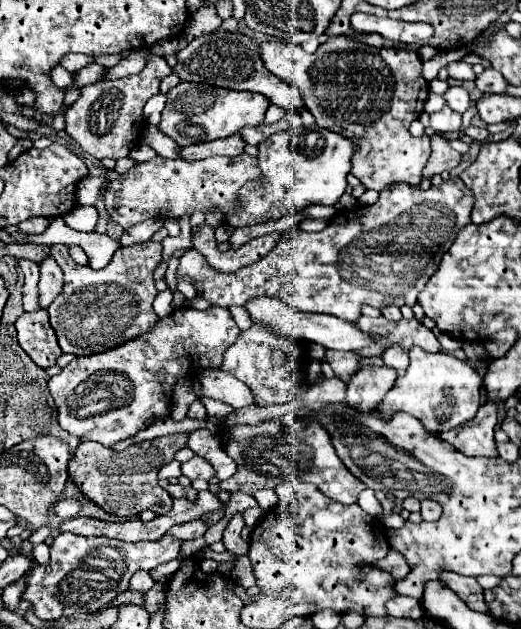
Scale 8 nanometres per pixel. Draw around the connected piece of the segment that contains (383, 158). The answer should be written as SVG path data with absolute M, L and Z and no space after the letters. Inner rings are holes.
M335 35L325 41L323 55L309 55L301 45L285 41L263 41L259 43L259 53L267 71L301 91L303 103L317 119L317 125L357 141L359 149L357 157L353 157L351 173L363 183L365 189L383 191L393 183L407 183L411 187L421 183L421 171L429 159L431 145L429 137L411 137L409 125L419 117L419 113L423 113L429 89L421 75L421 59L415 51L399 47L373 47L367 45L361 35Z

